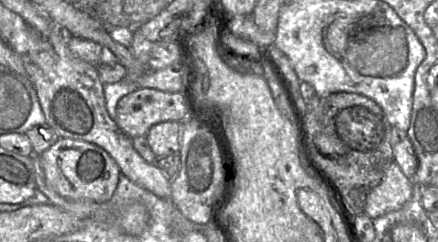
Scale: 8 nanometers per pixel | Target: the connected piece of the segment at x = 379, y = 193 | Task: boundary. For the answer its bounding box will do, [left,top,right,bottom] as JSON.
[364,162,414,220]

